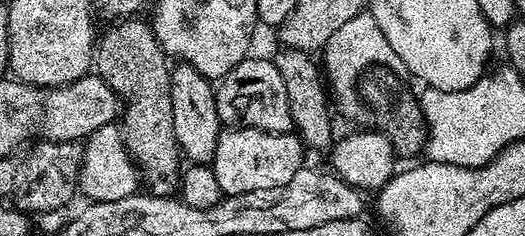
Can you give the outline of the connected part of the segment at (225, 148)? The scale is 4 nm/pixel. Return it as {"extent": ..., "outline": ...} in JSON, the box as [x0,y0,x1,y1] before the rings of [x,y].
{"extent":[210,128,306,196],"outline":[[[228,128],[221,131],[217,138],[217,148],[214,150],[210,167],[214,178],[218,180],[221,193],[224,196],[237,196],[238,194],[250,194],[250,190],[274,190],[274,186],[286,186],[286,182],[290,182],[290,178],[294,178],[294,174],[298,174],[298,170],[305,167],[306,160],[304,160],[304,155],[306,155],[304,141],[292,132],[263,132],[257,128]]]}

